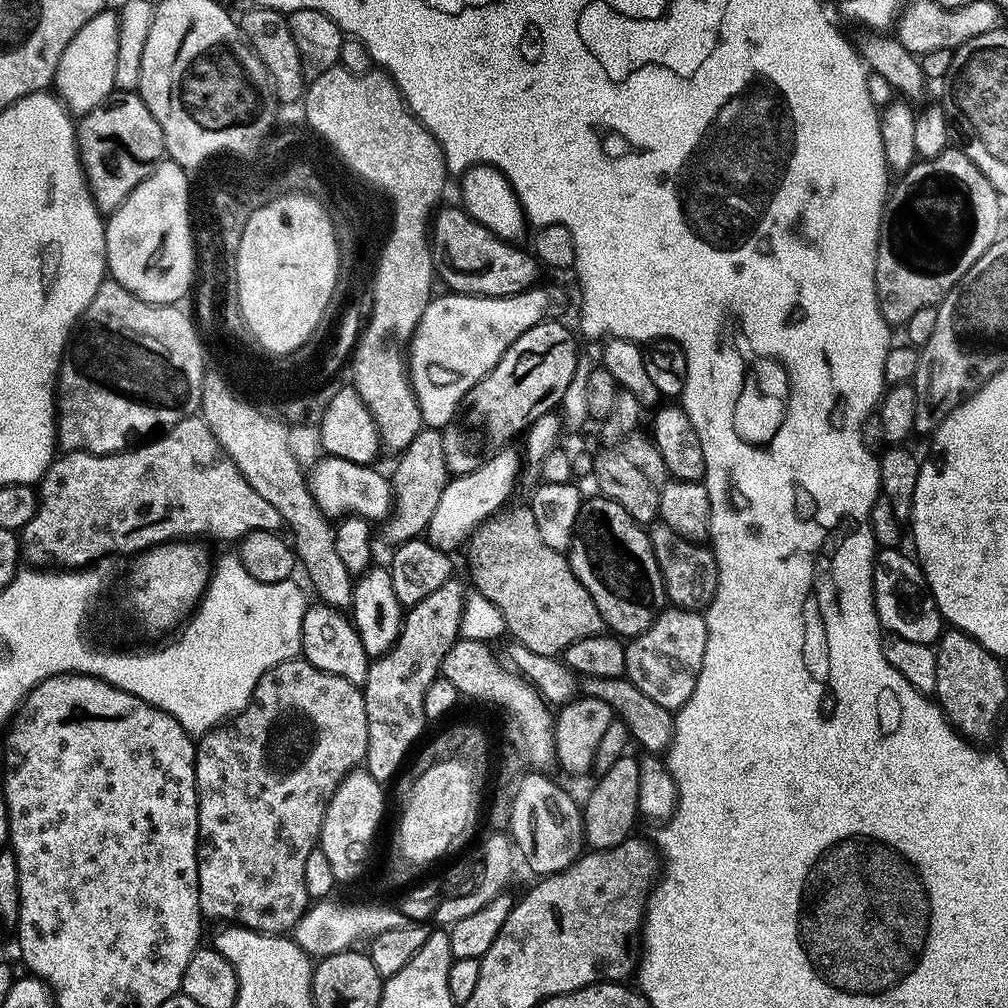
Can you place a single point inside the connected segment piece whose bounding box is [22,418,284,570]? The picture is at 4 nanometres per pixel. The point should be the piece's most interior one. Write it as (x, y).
(184, 486)

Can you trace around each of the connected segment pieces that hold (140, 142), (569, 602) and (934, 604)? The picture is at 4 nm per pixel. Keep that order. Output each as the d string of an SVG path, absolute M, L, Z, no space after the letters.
M115 91L112 97L102 106L98 106L78 124L78 143L84 171L87 175L92 194L96 198L96 205L101 213L111 214L124 203L130 188L124 185L124 180L116 176L114 169L108 165L108 155L115 148L125 148L132 160L140 164L152 164L163 161L166 156L162 126L150 114L146 102L135 92Z
M531 507L508 511L501 511L487 520L473 533L467 545L468 560L472 563L472 580L476 583L475 591L486 597L501 612L507 635L513 636L511 639L515 643L526 646L526 650L553 658L563 657L565 650L582 638L605 635L606 625L598 606L594 606L594 598L590 598L590 590L578 582L569 557L546 546Z
M880 548L877 551L874 570L876 613L881 629L887 635L906 638L906 642L918 642L931 648L939 645L940 637L946 631L946 621L938 610L938 602L930 590L924 569L909 556L900 548Z

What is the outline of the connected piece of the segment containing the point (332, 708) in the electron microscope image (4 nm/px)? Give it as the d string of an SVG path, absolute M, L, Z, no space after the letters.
M303 658L291 660L282 666L274 666L274 670L267 672L262 682L258 682L248 709L235 717L231 726L209 732L198 744L196 793L200 796L200 913L205 921L221 920L221 925L249 928L250 931L260 932L263 936L283 936L291 933L310 907L306 890L306 862L310 854L317 851L328 805L336 799L336 793L349 779L348 775L359 764L361 767L367 759L368 719L361 685L346 682L346 678L338 678L334 674L326 674Z

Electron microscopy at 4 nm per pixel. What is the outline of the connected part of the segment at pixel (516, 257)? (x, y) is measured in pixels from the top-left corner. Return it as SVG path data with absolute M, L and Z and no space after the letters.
M463 207L443 208L435 213L430 241L435 271L440 280L444 279L448 287L445 289L461 296L511 298L537 287L536 279L542 268L535 255L528 253L527 256L522 249L514 248L518 246L500 239L483 224L473 220Z

